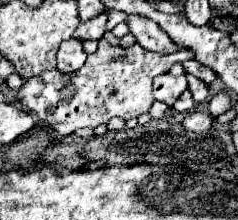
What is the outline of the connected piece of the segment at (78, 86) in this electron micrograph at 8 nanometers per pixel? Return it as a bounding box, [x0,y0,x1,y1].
[18,39,194,135]

